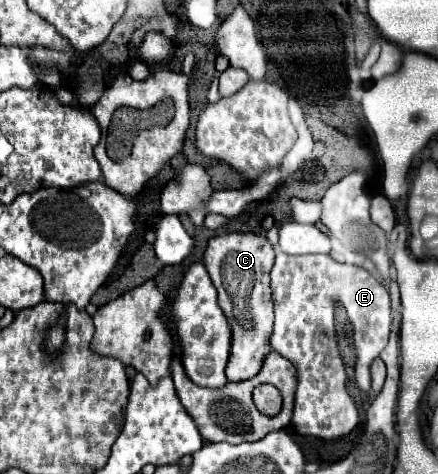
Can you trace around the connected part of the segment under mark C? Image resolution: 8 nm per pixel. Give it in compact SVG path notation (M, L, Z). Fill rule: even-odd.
M228 233L214 237L204 253L204 265L218 291L218 303L230 323L232 345L226 365L226 377L232 383L246 381L264 365L270 353L270 335L274 323L274 305L270 289L270 269L274 263L274 249L262 235L254 233Z

